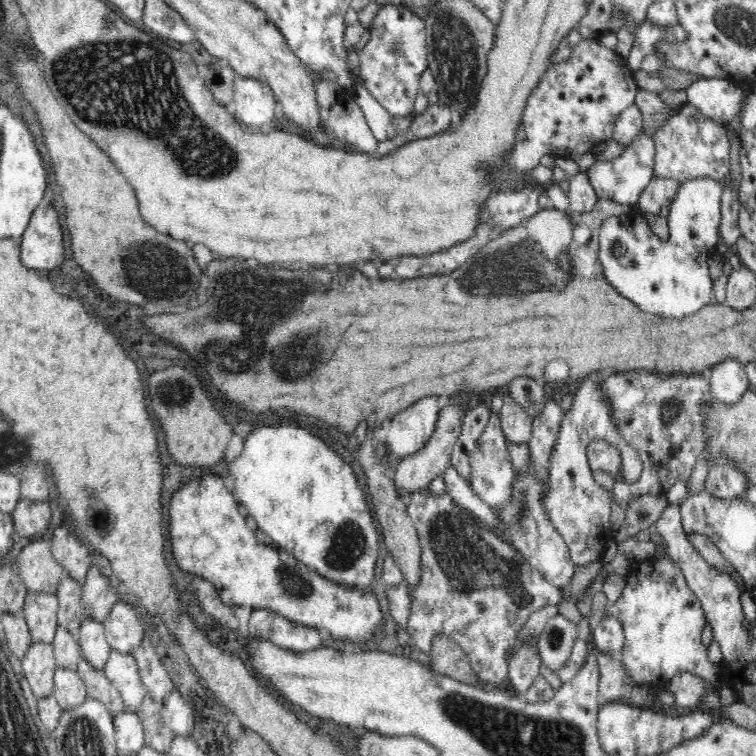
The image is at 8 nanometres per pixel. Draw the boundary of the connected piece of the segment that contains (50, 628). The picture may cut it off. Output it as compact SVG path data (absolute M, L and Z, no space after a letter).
M27 591L22 614L27 622L32 642L53 642L58 626L58 609L57 593Z

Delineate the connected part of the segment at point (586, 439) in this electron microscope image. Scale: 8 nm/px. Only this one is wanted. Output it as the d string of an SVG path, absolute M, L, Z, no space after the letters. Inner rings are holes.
M592 376L581 382L573 397L570 409L564 413L556 444L552 447L547 487L541 500L548 511L550 522L564 537L574 565L582 566L601 560L603 550L615 531L610 522L612 496L592 477L587 448L593 440L604 440L614 446L621 458L621 474L626 482L634 483L640 477L643 462L634 447L628 445L622 433L612 423L612 405L604 399L600 384L604 380L592 380Z

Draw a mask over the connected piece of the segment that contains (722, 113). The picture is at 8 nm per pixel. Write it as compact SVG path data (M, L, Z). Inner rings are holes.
M700 79L686 90L687 102L694 105L706 118L710 118L724 127L726 136L735 135L738 128L736 118L742 110L745 90L726 79Z

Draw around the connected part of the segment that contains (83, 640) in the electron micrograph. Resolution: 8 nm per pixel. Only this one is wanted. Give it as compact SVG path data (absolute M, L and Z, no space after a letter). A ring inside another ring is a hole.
M86 616L81 622L76 637L86 661L92 667L103 670L111 651L103 623Z

